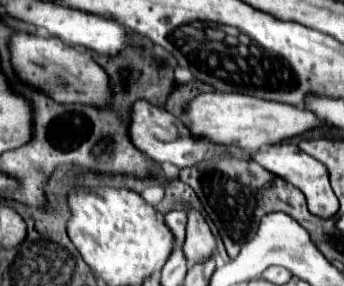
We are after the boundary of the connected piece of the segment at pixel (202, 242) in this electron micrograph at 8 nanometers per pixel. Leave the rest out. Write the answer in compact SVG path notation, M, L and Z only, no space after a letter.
M188 204L182 208L188 214L188 224L186 224L186 240L184 240L184 256L188 260L188 266L198 264L198 260L208 260L210 256L216 256L216 240L202 218L200 212L190 208Z

